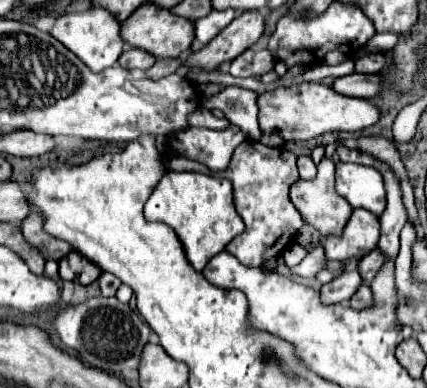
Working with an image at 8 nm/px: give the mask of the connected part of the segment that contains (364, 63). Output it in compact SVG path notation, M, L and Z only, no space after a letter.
M370 54L370 56L356 60L356 72L378 74L382 68L386 68L386 64L388 64L388 60L384 54Z

